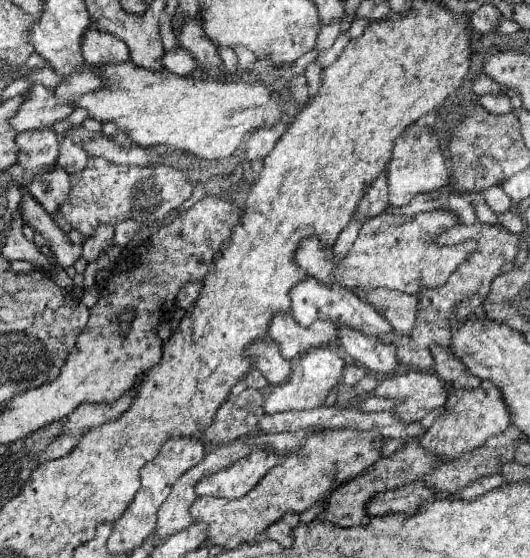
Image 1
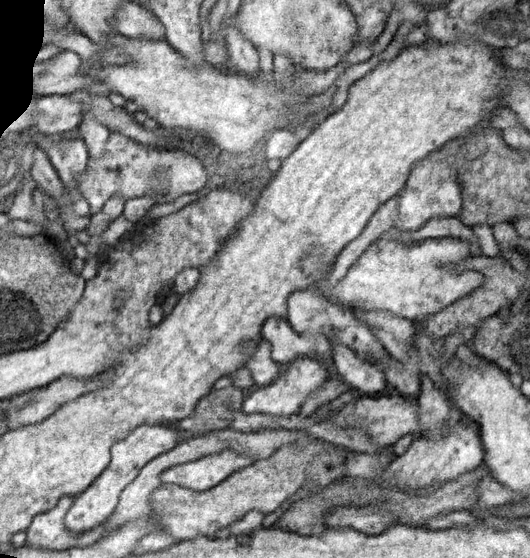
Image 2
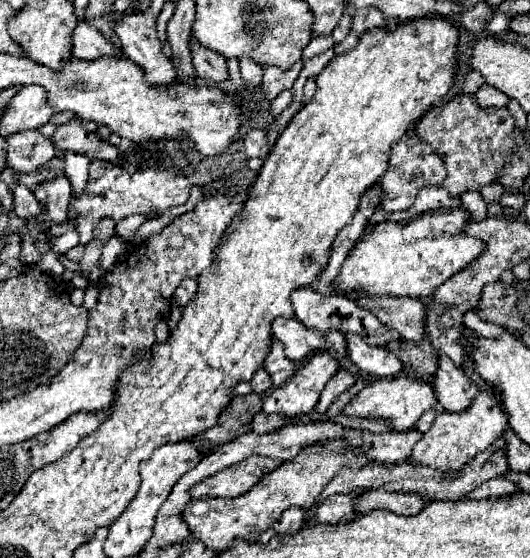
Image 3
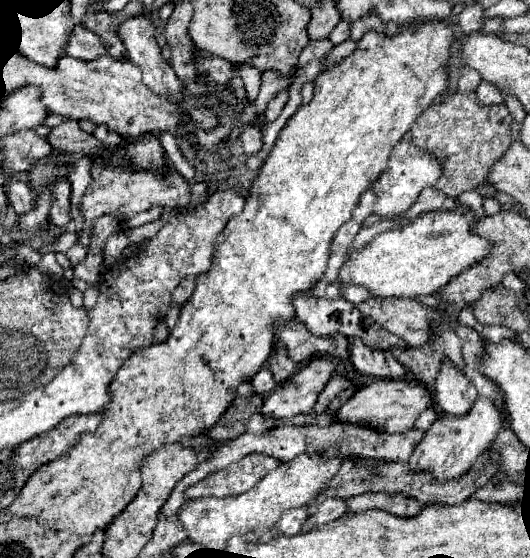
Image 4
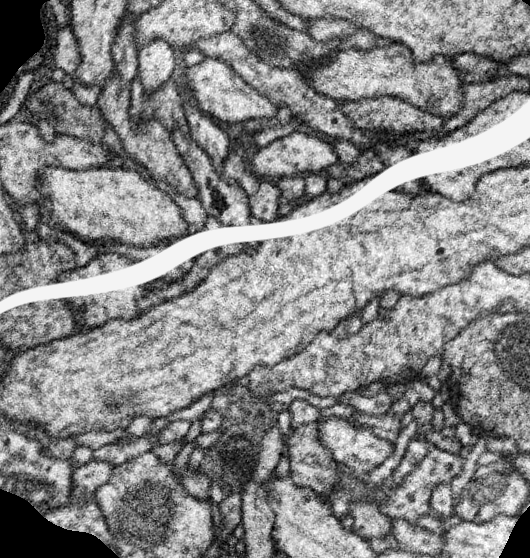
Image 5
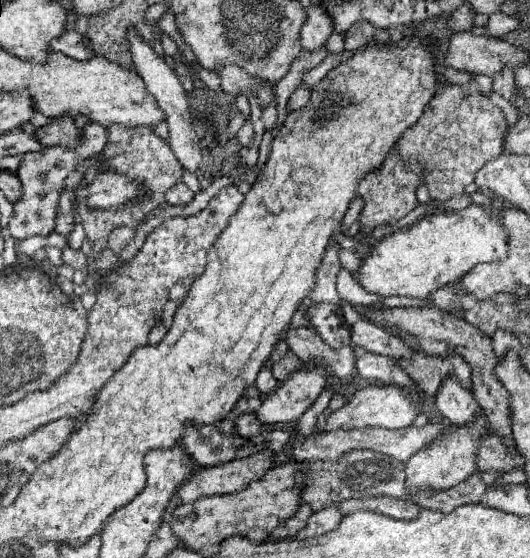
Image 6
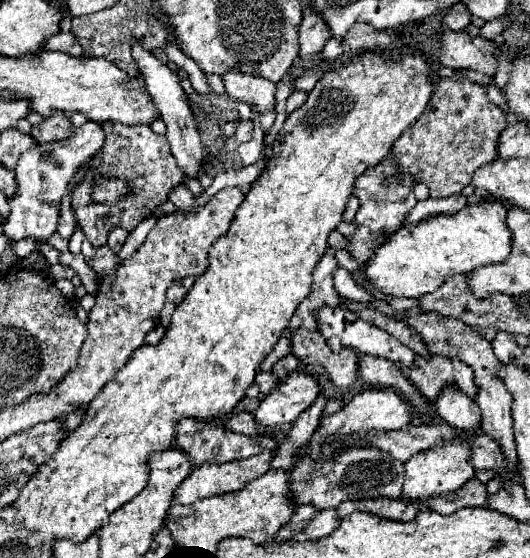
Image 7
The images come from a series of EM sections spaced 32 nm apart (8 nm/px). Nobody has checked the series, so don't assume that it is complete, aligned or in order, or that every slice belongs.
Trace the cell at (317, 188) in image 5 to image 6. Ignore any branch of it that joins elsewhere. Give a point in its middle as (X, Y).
(266, 382)

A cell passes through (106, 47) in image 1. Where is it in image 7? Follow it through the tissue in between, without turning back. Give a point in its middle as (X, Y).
(67, 43)

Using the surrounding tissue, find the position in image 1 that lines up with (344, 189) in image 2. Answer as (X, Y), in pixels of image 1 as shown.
(329, 178)

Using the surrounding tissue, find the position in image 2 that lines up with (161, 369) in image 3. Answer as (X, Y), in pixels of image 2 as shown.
(148, 351)

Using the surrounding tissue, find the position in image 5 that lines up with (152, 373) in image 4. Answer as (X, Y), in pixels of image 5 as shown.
(414, 266)

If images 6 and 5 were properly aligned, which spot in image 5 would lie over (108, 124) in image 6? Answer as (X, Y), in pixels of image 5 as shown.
(327, 509)

